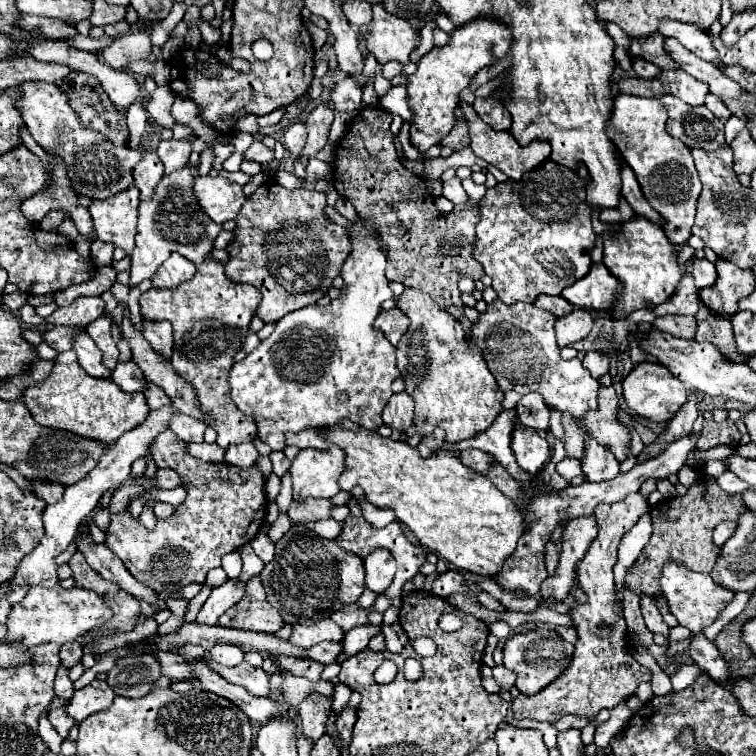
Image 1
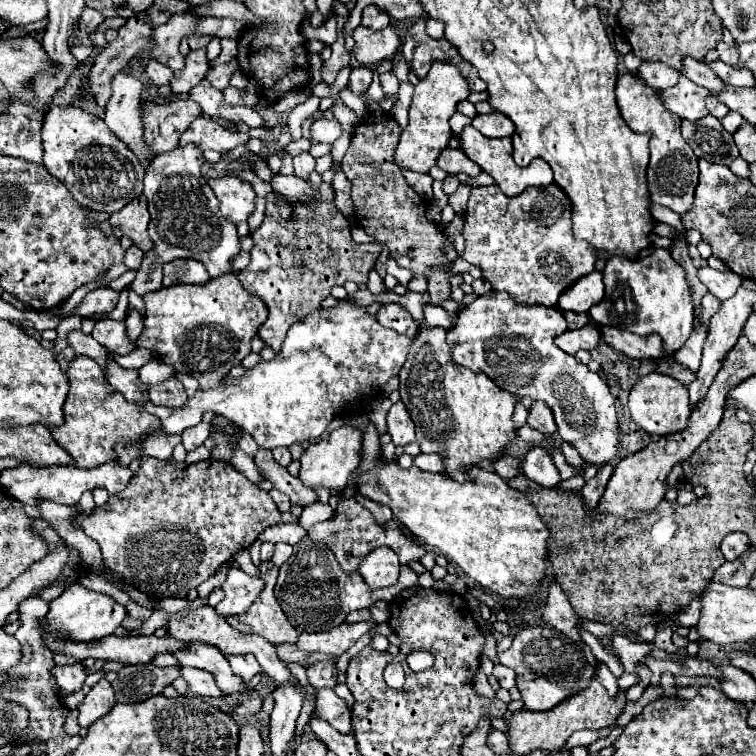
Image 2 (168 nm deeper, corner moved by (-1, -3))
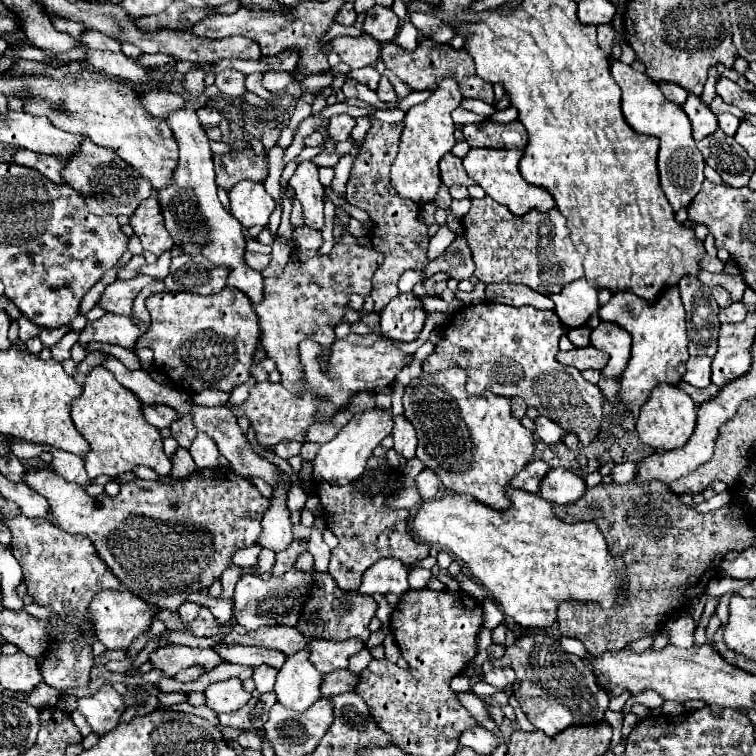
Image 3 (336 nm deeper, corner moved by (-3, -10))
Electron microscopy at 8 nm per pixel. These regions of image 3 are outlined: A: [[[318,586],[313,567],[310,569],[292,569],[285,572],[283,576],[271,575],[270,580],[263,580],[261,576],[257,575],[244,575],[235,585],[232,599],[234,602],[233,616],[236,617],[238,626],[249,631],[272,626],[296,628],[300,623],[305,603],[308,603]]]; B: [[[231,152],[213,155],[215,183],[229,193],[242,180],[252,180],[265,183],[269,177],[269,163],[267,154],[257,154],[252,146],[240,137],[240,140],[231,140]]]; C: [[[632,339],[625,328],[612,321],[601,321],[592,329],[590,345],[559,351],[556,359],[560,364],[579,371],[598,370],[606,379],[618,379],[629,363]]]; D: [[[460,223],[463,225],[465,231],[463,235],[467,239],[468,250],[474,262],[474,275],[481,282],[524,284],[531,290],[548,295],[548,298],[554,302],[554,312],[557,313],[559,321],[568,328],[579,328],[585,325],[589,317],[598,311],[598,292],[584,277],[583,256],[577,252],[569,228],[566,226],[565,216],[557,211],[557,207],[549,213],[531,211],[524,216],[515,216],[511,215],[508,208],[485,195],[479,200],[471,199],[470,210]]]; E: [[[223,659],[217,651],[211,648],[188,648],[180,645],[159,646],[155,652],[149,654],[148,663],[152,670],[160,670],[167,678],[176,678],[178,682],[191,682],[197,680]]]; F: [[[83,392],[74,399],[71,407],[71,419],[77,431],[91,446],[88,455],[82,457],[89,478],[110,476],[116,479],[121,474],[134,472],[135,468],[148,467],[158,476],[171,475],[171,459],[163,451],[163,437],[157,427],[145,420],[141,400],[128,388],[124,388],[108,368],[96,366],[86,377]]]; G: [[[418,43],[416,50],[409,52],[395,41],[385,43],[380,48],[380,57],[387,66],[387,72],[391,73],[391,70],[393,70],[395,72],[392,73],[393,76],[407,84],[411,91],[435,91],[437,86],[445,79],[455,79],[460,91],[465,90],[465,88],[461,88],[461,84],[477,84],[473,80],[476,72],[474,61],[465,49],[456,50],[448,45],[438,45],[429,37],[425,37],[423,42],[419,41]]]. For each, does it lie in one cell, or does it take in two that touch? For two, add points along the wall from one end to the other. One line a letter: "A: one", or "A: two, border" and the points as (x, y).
A: one
B: one
C: two, border (590, 345), (601, 349), (609, 357), (601, 371)
D: two, border (583, 277), (567, 283), (557, 292), (547, 294)
E: two, border (206, 670), (200, 664), (193, 664), (181, 670), (176, 677)
F: one
G: one

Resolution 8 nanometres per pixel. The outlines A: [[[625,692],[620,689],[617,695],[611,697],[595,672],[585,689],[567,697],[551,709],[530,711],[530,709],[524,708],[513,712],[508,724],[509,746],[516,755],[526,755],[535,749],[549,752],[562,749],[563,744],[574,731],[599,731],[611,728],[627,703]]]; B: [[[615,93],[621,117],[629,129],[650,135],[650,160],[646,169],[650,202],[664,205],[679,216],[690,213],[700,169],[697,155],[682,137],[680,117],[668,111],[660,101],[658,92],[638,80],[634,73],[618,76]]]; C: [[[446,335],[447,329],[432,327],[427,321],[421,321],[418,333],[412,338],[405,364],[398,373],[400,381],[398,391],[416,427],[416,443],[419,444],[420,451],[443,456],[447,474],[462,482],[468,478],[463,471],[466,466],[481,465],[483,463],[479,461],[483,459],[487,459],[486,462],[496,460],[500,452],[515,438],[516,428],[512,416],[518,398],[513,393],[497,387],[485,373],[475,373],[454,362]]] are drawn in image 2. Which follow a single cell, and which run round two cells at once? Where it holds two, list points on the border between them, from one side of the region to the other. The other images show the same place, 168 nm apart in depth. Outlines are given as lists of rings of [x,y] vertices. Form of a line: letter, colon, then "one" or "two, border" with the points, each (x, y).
A: one
B: one
C: one

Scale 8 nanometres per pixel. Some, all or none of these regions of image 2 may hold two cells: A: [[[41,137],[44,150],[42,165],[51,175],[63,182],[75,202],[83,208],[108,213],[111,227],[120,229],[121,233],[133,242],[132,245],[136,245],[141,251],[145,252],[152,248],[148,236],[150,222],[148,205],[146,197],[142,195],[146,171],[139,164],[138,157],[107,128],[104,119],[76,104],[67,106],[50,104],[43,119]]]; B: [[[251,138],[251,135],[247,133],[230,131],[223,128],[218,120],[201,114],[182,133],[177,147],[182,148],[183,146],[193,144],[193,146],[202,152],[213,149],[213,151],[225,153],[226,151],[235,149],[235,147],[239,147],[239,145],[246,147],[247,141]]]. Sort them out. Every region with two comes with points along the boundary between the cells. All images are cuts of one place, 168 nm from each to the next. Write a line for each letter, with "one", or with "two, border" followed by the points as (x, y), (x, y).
A: two, border (141, 195), (139, 194), (121, 208), (109, 214)
B: one

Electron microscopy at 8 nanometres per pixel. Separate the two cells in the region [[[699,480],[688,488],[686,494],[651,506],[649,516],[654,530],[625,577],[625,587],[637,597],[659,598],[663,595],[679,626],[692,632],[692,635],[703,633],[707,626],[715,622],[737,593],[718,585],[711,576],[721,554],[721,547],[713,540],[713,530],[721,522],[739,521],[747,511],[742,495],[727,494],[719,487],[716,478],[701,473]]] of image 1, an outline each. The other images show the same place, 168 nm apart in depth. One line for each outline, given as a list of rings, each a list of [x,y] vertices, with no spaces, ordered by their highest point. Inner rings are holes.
[[[701,473],[698,483],[688,488],[686,494],[664,500],[651,506],[649,516],[652,522],[652,534],[646,547],[634,565],[628,569],[625,587],[630,588],[637,597],[662,595],[659,579],[662,568],[668,561],[682,563],[693,572],[711,573],[721,554],[721,547],[713,540],[715,526],[724,521],[739,521],[747,506],[742,495],[727,494],[716,482],[716,478]]]
[[[675,561],[664,564],[659,579],[659,589],[662,591],[663,598],[668,601],[670,613],[678,619],[679,626],[692,632],[692,635],[703,633],[707,626],[715,622],[737,593],[714,582],[711,573],[693,572],[682,563]]]

